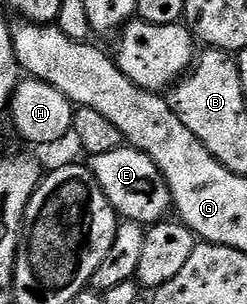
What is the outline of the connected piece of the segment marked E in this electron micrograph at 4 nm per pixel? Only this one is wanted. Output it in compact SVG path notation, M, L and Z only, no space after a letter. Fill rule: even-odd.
M123 146L108 150L108 154L93 157L88 167L94 173L100 190L104 190L108 202L122 220L135 220L137 224L153 226L167 219L172 208L170 193L166 190L166 182L159 174L158 167L151 162L148 154Z

